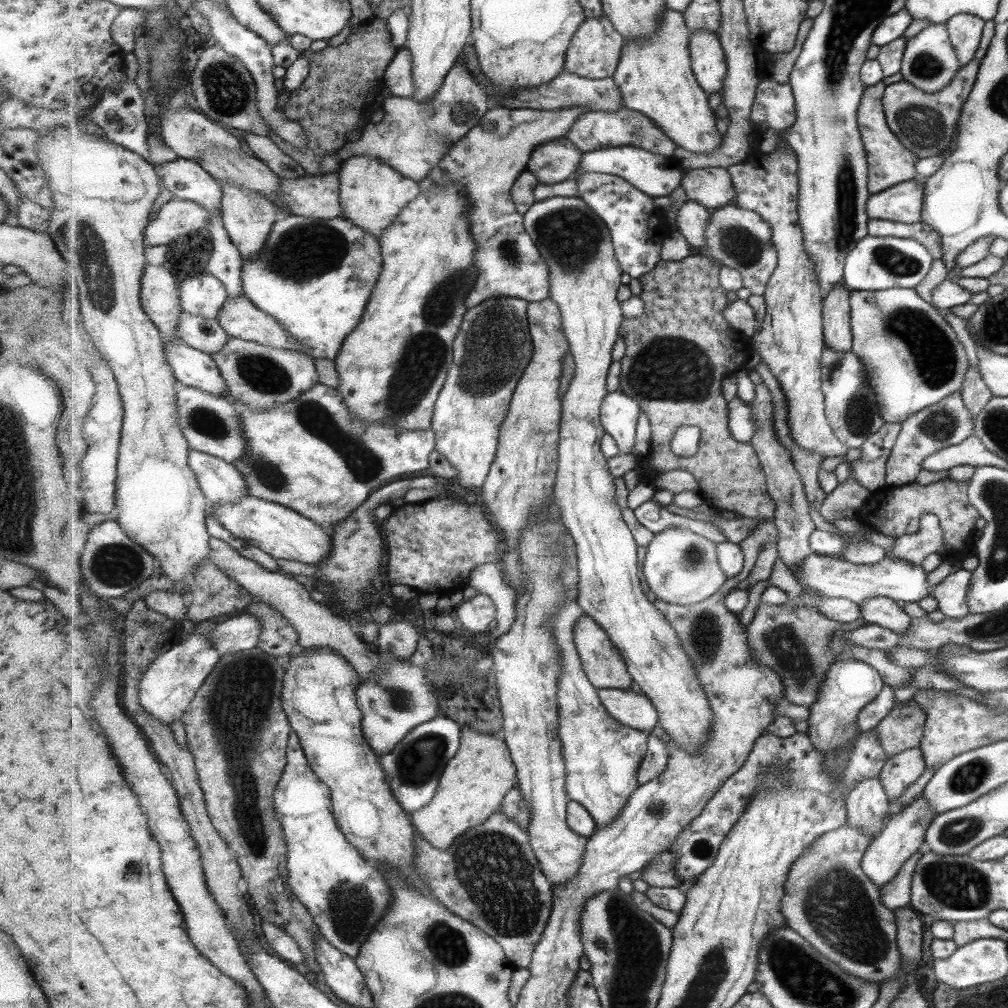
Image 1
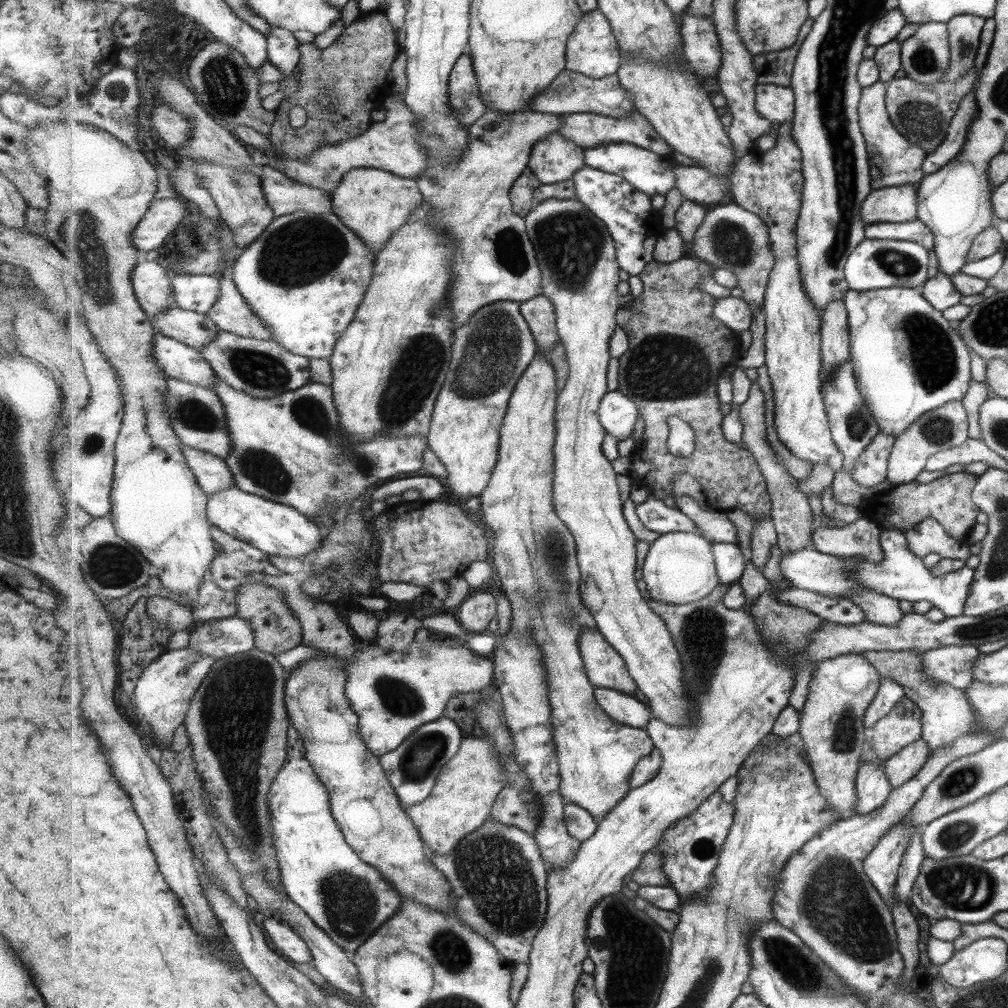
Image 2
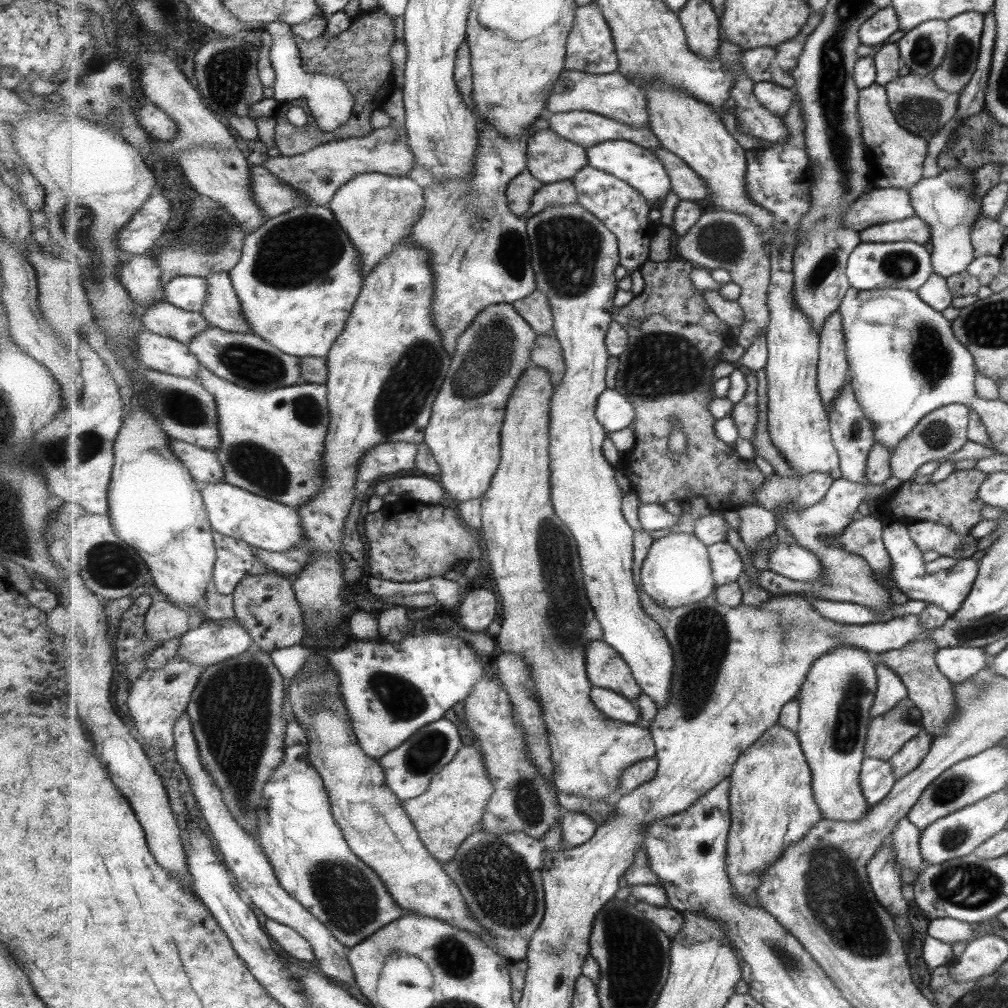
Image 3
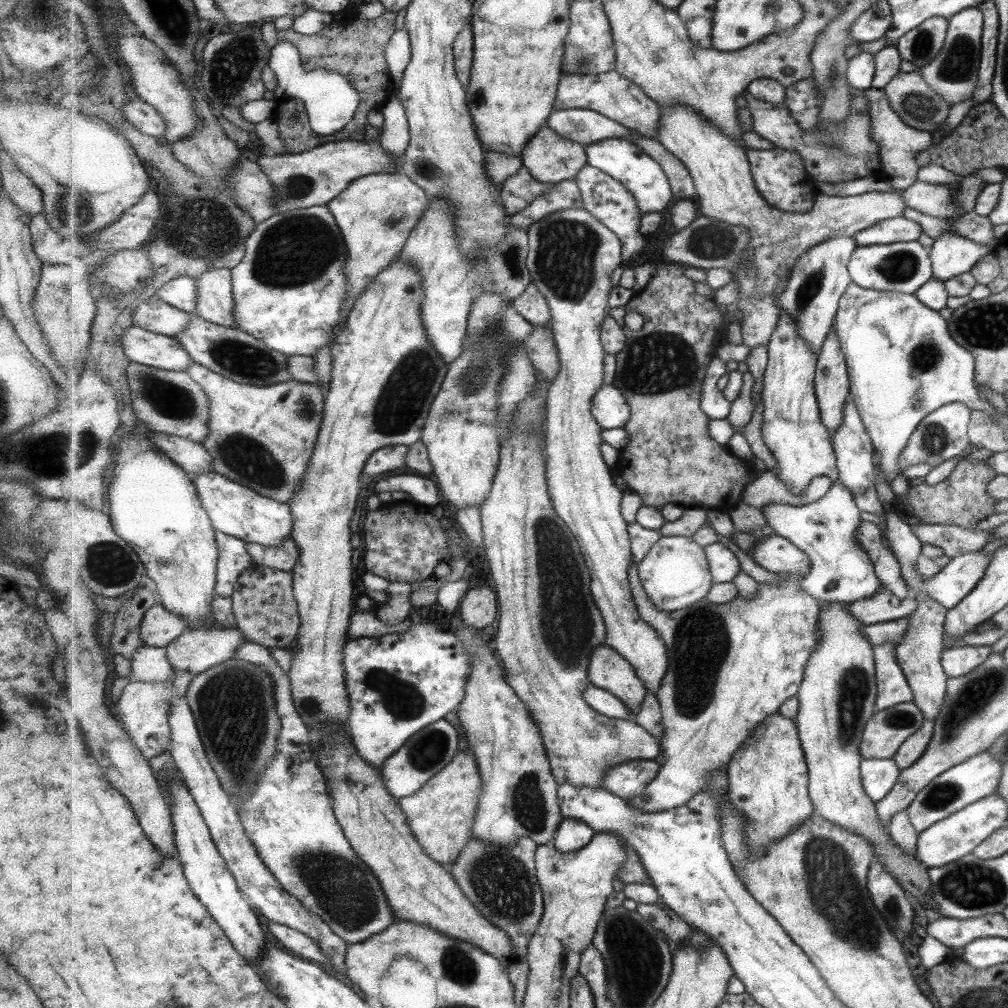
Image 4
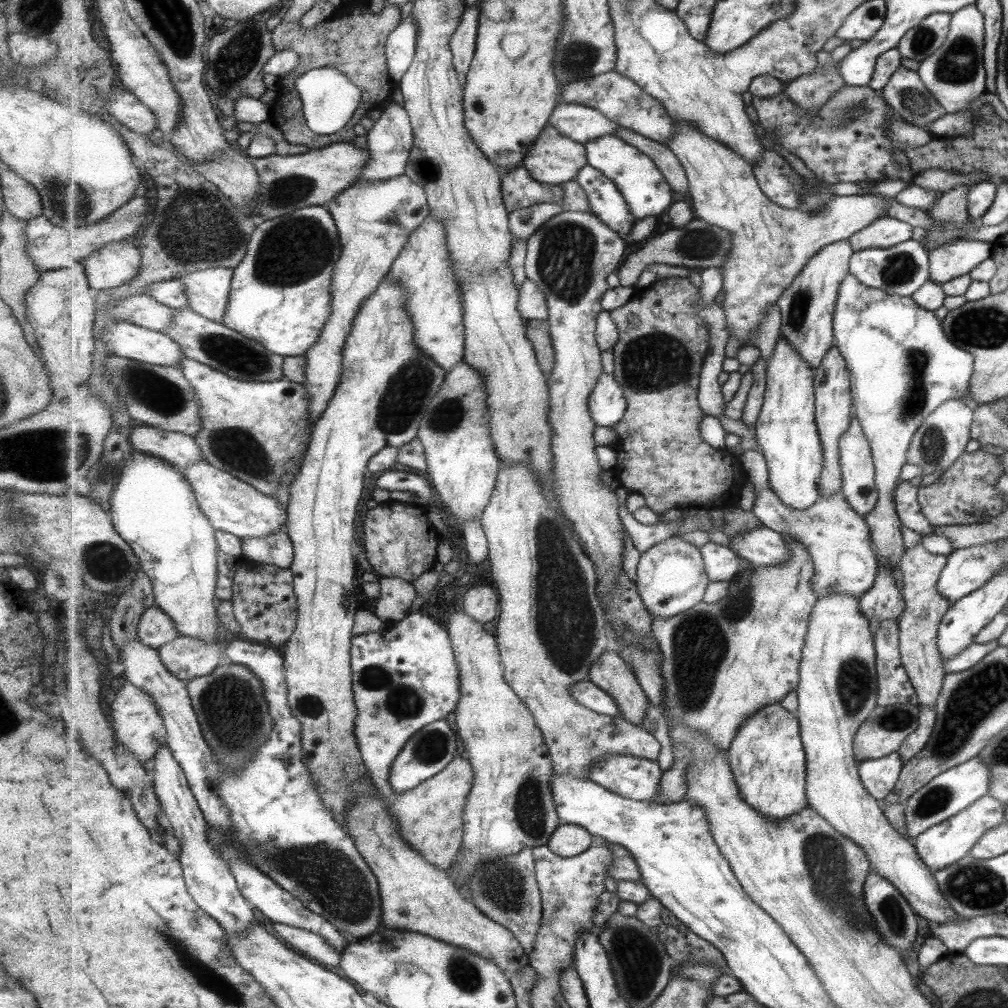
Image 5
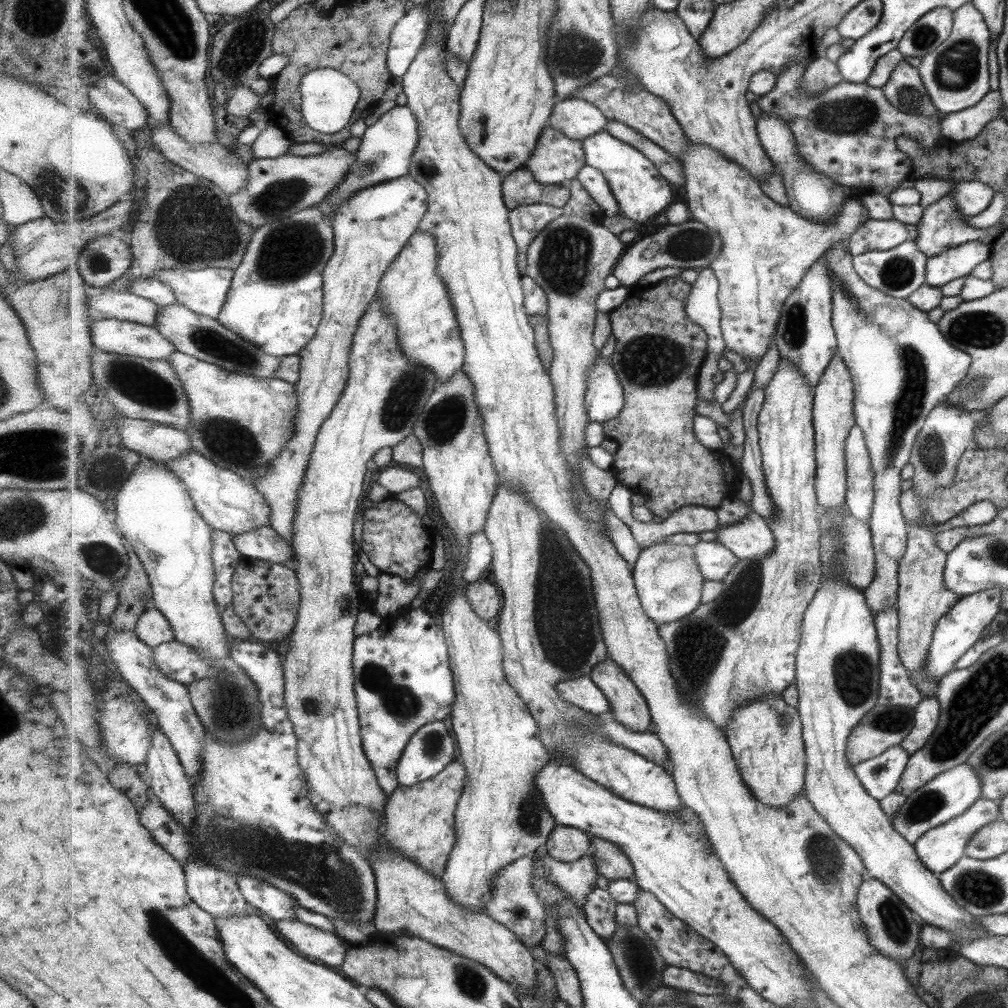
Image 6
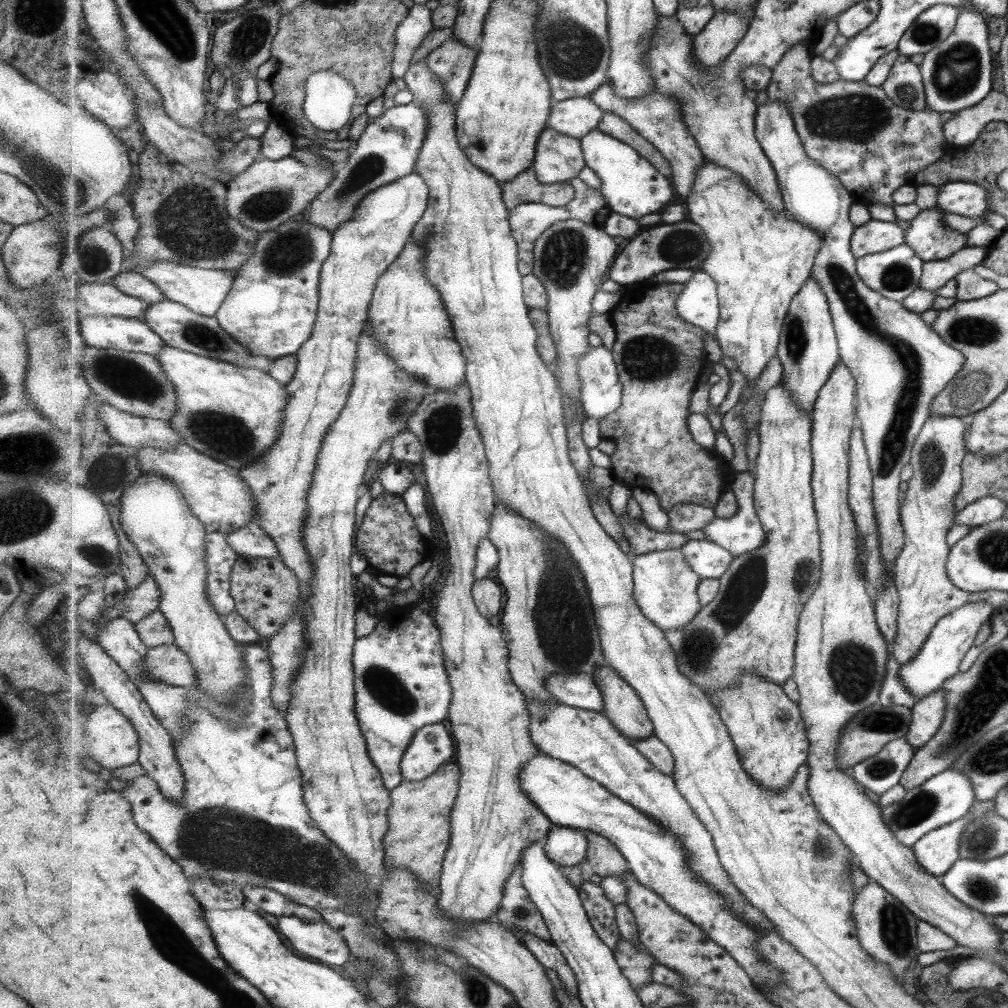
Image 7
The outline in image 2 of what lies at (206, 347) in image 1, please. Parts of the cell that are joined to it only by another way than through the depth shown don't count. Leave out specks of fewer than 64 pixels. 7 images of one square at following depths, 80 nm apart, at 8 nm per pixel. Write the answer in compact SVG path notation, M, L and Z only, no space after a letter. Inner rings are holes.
M179 306L170 308L152 320L159 333L179 339L179 342L195 349L203 349L222 332L209 315L183 310Z

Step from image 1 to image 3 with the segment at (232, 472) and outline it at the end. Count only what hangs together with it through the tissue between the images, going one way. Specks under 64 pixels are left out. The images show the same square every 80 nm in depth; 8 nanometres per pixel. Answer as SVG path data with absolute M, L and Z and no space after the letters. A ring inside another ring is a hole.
M172 437L171 440L172 449L179 455L179 458L182 458L200 487L208 482L224 481L225 469L216 452Z

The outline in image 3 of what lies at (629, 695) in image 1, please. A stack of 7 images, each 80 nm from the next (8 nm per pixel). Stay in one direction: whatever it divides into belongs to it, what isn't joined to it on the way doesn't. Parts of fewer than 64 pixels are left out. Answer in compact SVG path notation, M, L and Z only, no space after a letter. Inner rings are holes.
M598 687L593 688L591 698L599 710L602 710L609 718L635 725L640 724L641 710L631 699L613 690Z

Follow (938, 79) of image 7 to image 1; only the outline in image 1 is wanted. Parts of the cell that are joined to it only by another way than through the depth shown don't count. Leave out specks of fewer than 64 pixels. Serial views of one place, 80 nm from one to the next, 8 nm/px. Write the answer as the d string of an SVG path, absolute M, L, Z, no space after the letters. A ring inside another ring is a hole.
M954 14L943 23L951 46L954 46L955 54L958 55L958 62L961 66L967 65L973 60L978 48L984 20L972 14Z

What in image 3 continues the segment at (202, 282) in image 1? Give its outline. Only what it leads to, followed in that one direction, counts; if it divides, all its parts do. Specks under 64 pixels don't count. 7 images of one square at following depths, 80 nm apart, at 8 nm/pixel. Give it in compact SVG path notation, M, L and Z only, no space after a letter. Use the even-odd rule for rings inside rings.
M175 277L166 284L166 300L183 310L201 313L209 295L210 284L203 277Z

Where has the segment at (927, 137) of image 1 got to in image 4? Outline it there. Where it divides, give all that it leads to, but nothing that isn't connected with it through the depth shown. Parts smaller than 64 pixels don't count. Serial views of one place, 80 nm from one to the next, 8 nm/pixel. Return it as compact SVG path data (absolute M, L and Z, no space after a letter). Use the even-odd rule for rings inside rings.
M899 72L882 90L890 108L907 127L933 133L949 113L949 104L927 86L918 72Z

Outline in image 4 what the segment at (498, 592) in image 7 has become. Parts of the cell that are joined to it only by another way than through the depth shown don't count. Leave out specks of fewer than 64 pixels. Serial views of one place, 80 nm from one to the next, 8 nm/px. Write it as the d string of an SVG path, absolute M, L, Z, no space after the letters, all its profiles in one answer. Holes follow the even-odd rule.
M489 588L471 589L460 604L463 622L473 628L487 628L500 616L498 594Z

